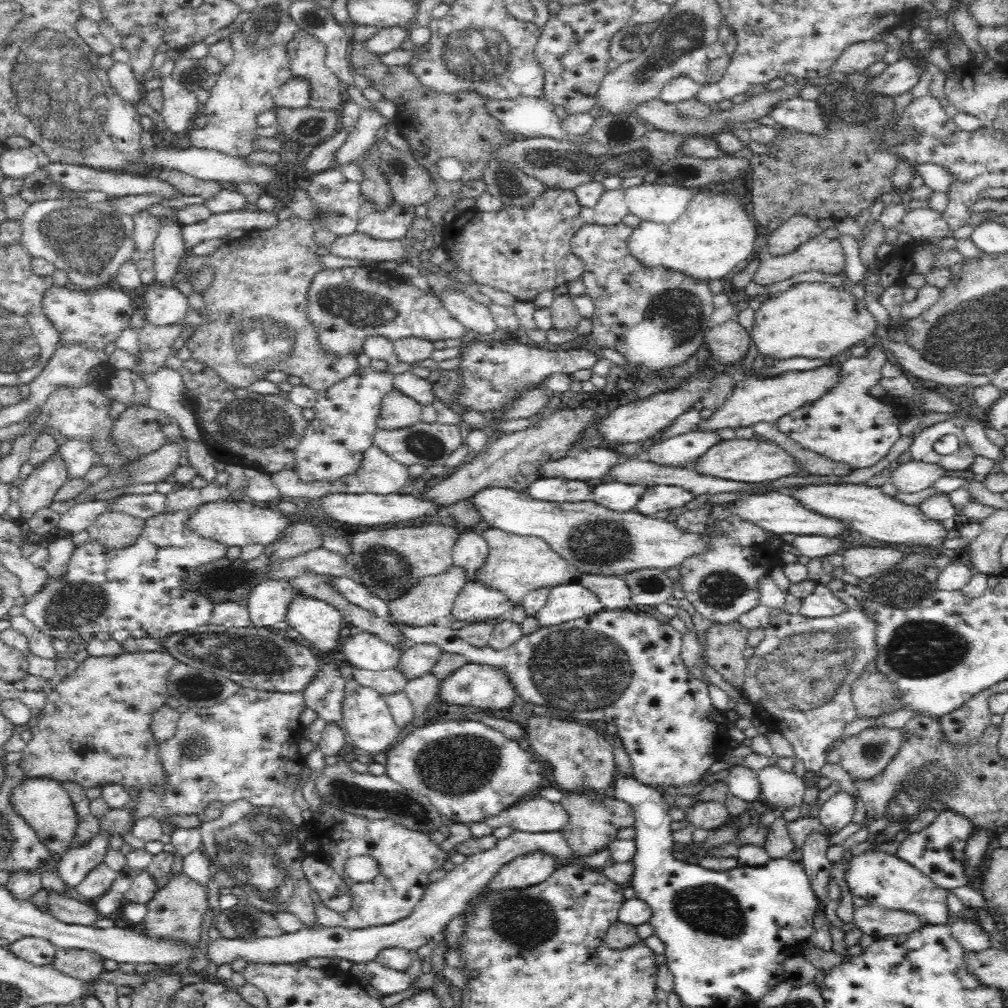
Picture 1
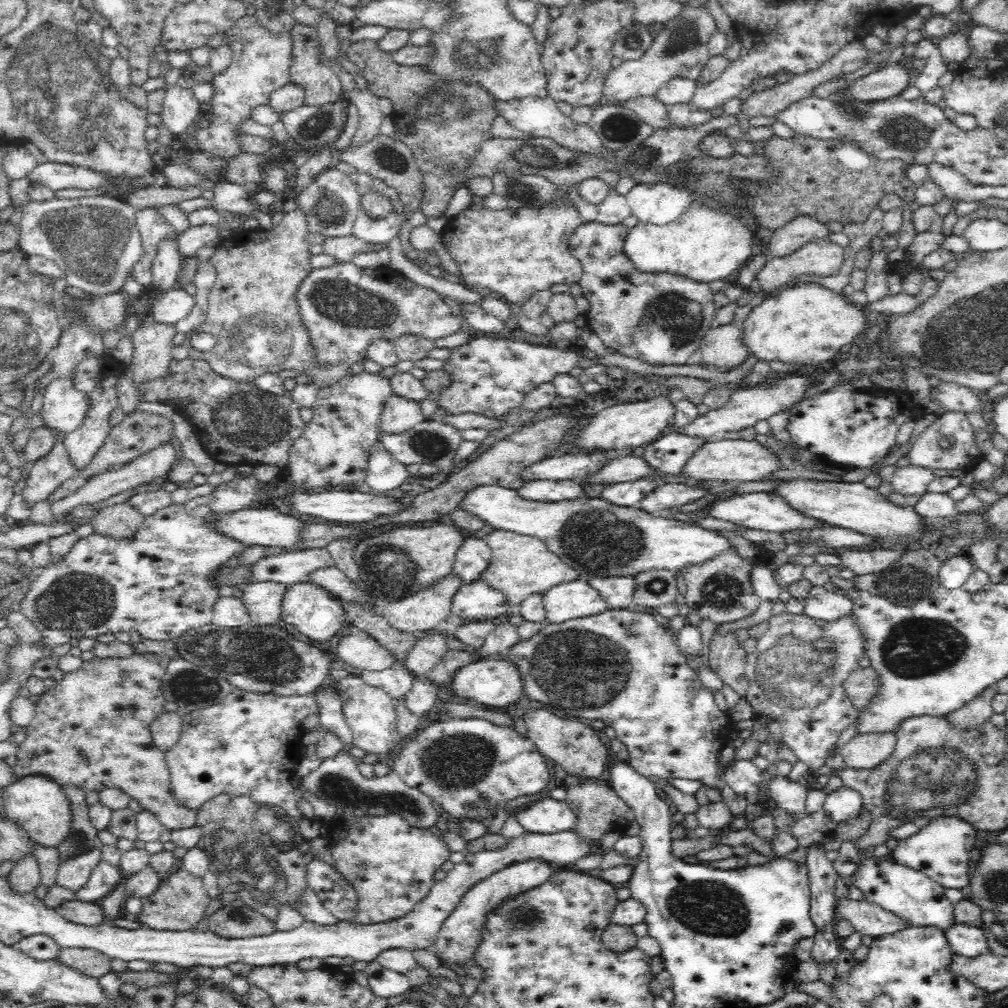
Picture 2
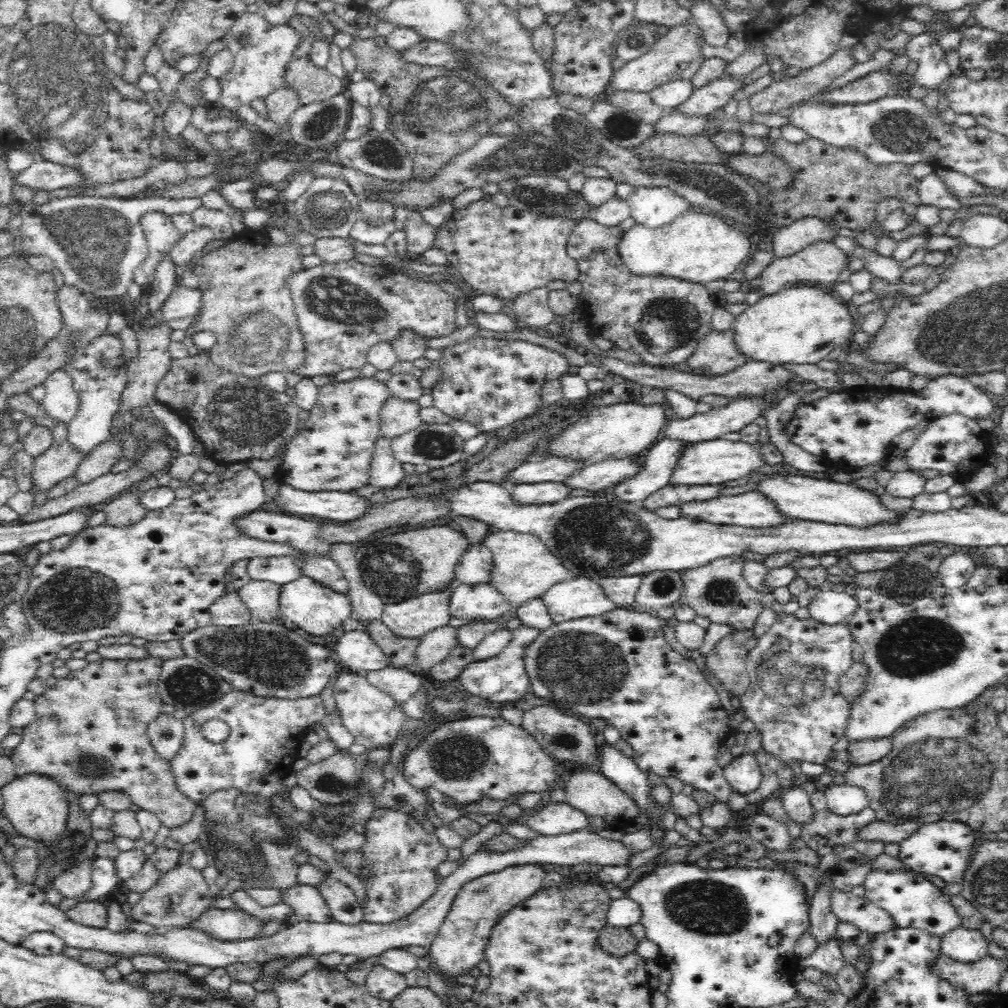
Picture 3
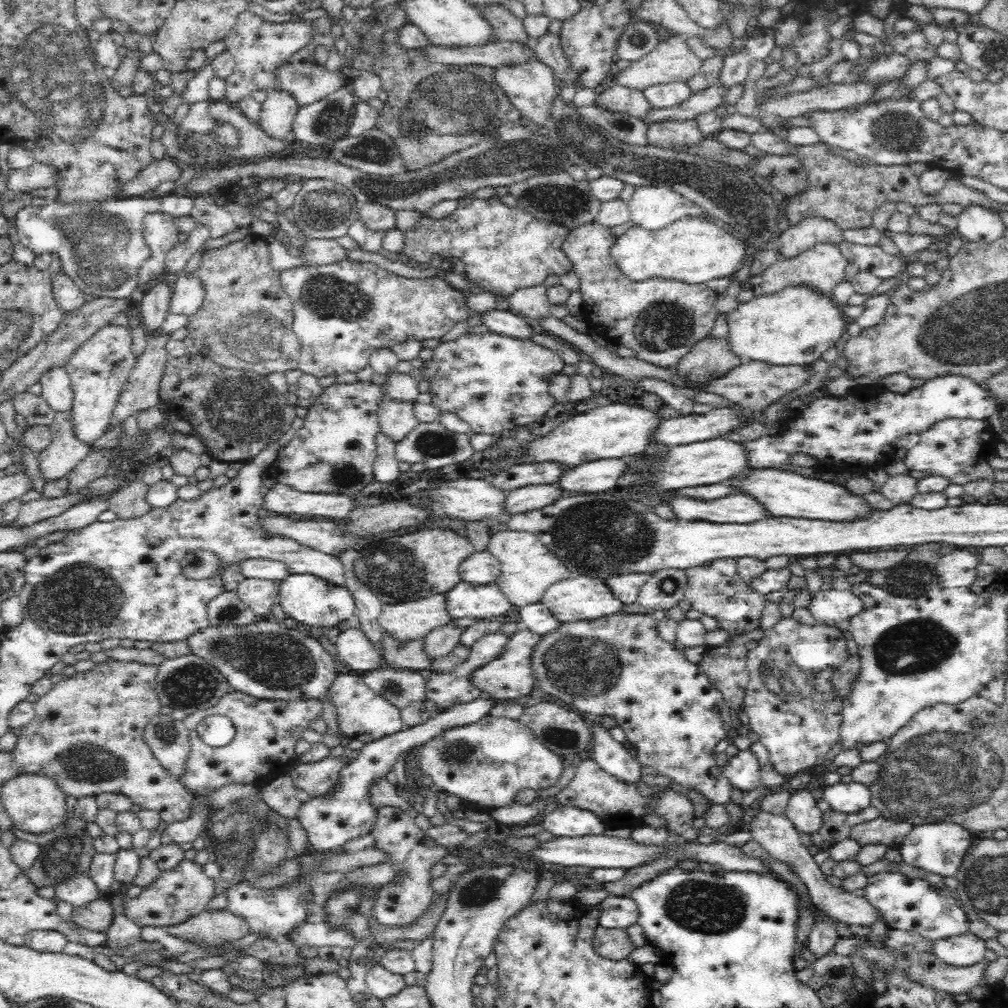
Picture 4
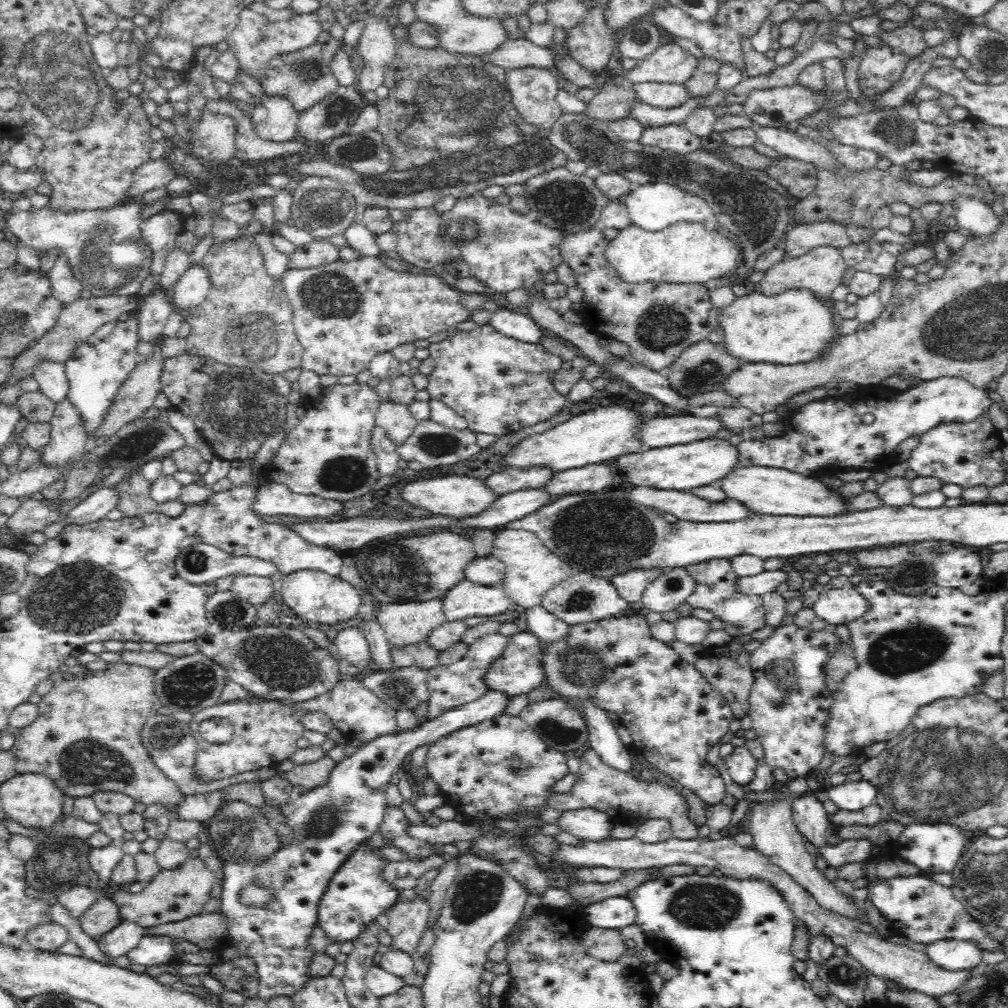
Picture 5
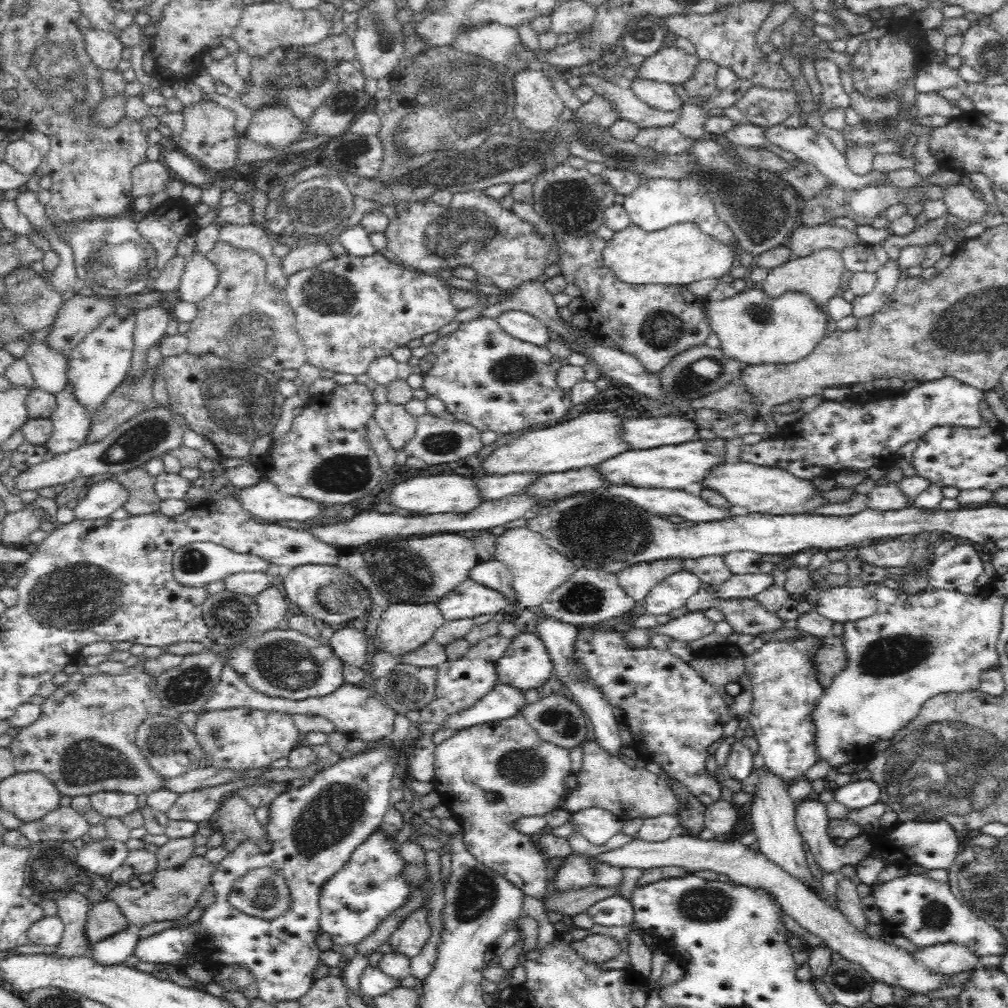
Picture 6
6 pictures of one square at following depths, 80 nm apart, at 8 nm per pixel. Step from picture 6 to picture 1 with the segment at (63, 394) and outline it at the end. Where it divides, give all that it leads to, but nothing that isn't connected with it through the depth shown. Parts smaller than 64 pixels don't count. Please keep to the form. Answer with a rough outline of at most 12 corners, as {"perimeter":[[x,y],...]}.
{"perimeter":[[60,452],[19,484],[20,516],[50,507],[68,471]]}

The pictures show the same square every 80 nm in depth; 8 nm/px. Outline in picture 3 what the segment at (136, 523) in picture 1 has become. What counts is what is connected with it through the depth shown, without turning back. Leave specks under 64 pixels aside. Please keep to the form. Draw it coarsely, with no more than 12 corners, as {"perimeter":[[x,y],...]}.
{"perimeter":[[126,489],[103,504],[103,524],[130,525],[147,510]]}

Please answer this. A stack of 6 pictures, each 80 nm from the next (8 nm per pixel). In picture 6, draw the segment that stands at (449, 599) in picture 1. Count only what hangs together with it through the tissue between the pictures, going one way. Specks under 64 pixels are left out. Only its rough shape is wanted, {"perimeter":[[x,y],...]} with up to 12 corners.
{"perimeter":[[391,603],[376,634],[399,659],[444,623],[437,603]]}

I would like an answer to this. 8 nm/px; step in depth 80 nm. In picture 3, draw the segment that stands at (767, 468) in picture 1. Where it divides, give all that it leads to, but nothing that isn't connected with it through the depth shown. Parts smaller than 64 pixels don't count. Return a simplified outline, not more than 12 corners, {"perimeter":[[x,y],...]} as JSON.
{"perimeter":[[717,438],[681,450],[670,487],[750,478],[754,445]]}

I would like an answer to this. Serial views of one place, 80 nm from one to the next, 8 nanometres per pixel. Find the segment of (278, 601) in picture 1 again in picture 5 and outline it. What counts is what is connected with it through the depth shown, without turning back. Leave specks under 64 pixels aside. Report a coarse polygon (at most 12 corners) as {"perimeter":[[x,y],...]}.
{"perimeter":[[236,575],[230,590],[254,607],[277,586],[270,578]]}

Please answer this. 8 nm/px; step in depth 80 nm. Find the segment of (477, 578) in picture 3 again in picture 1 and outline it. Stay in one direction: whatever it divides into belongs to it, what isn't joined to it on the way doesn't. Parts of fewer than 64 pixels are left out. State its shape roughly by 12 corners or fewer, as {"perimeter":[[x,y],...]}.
{"perimeter":[[470,528],[453,546],[454,565],[474,580],[488,556],[485,538]]}

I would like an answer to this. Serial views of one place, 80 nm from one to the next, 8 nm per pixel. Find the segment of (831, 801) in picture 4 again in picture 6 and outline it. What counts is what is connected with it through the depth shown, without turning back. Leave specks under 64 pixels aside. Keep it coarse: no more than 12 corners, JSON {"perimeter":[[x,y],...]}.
{"perimeter":[[872,779],[850,781],[832,790],[834,800],[859,810],[880,800]]}

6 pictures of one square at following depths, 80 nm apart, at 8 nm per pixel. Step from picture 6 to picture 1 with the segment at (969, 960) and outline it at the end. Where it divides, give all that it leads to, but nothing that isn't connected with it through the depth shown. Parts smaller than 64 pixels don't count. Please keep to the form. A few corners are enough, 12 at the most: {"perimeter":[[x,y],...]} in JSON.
{"perimeter":[[957,918],[952,937],[964,952],[991,947],[980,921]]}

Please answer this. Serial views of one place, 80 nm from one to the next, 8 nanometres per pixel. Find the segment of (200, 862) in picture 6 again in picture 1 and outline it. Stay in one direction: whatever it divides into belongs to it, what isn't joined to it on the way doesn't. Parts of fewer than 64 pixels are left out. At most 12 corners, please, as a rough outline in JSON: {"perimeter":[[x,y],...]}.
{"perimeter":[[182,872],[157,891],[150,937],[201,940],[205,885]]}

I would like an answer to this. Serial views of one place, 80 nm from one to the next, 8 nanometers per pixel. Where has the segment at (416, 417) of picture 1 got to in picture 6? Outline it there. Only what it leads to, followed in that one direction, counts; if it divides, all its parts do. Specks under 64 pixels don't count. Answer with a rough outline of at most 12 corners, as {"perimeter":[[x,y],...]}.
{"perimeter":[[377,404],[373,419],[393,450],[415,435],[416,417],[404,405]]}

